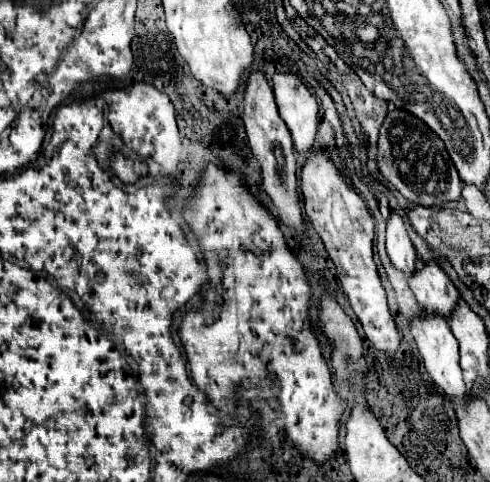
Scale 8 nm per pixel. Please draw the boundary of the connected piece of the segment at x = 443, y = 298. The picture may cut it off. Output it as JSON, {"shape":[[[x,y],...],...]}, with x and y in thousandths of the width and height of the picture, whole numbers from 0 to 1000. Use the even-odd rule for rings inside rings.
{"shape":[[[892,539],[863,544],[835,577],[835,593],[851,618],[851,627],[871,647],[896,647],[900,656],[916,660],[937,606],[908,560],[896,552]]]}

